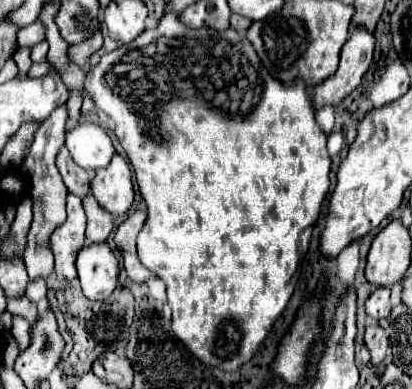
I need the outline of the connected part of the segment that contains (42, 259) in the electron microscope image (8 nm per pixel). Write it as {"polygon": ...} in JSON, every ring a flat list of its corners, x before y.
{"polygon":[[65,106,51,112,51,116,39,126,35,132,35,140,31,144,29,156,25,158,25,174,27,174,27,188,33,198,33,222,27,232,27,246,23,252,25,268,29,278,47,278,53,272,53,252,49,252,49,236,65,222,65,200,67,200,67,188,61,180,61,174,55,166,55,156,59,148,65,144,65,122,67,122,67,110]]}

